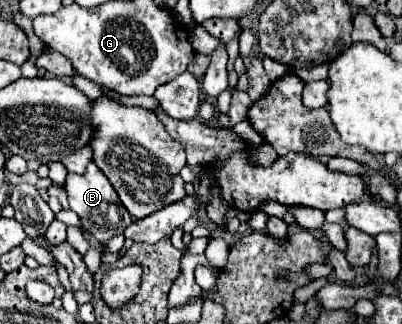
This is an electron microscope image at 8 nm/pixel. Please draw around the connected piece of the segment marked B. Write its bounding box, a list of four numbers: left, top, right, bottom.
[64,163,132,243]

